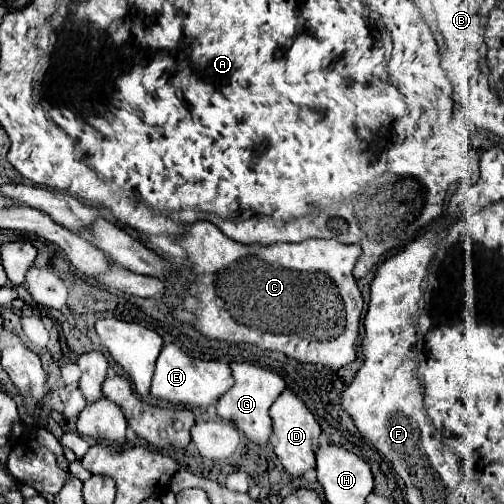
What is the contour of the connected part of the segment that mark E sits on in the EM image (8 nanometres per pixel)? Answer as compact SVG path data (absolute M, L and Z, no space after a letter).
M165 343L159 357L157 367L151 383L151 395L157 399L171 401L175 405L189 405L191 409L201 407L207 409L215 405L215 401L233 385L233 377L229 371L229 365L223 361L201 361L195 357L189 357L179 345Z

